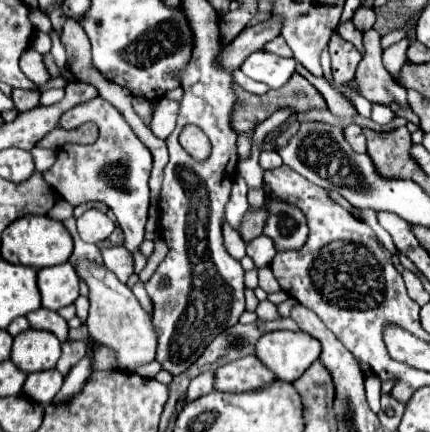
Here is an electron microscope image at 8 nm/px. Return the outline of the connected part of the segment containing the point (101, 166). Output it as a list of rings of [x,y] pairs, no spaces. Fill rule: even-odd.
[[[101,96],[79,104],[77,108],[67,110],[59,124],[63,128],[75,128],[83,122],[95,122],[99,126],[99,138],[95,144],[65,144],[61,148],[57,162],[51,170],[45,172],[45,182],[71,206],[79,206],[83,202],[103,202],[115,214],[119,226],[125,234],[125,248],[129,248],[135,256],[135,272],[139,274],[147,262],[145,256],[139,254],[139,244],[143,242],[143,230],[147,222],[149,210],[149,174],[151,174],[151,152],[147,146],[135,136],[127,120],[121,112],[105,102]]]

